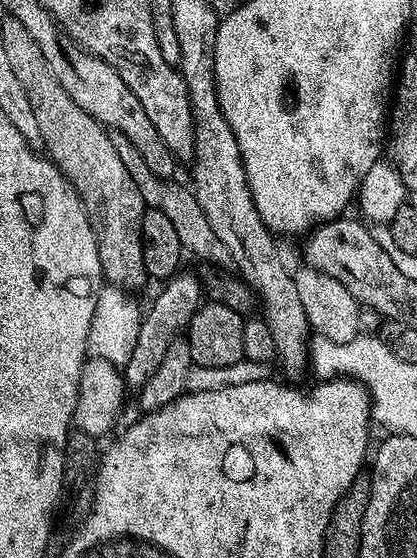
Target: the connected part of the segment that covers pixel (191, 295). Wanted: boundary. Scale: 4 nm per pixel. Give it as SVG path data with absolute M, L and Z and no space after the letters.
M187 271L179 272L169 278L162 289L162 294L145 310L140 335L136 337L136 347L132 347L132 355L124 366L125 383L127 386L141 387L150 376L164 363L164 355L168 355L170 346L183 336L190 320L198 312L198 306L204 301L204 285Z

